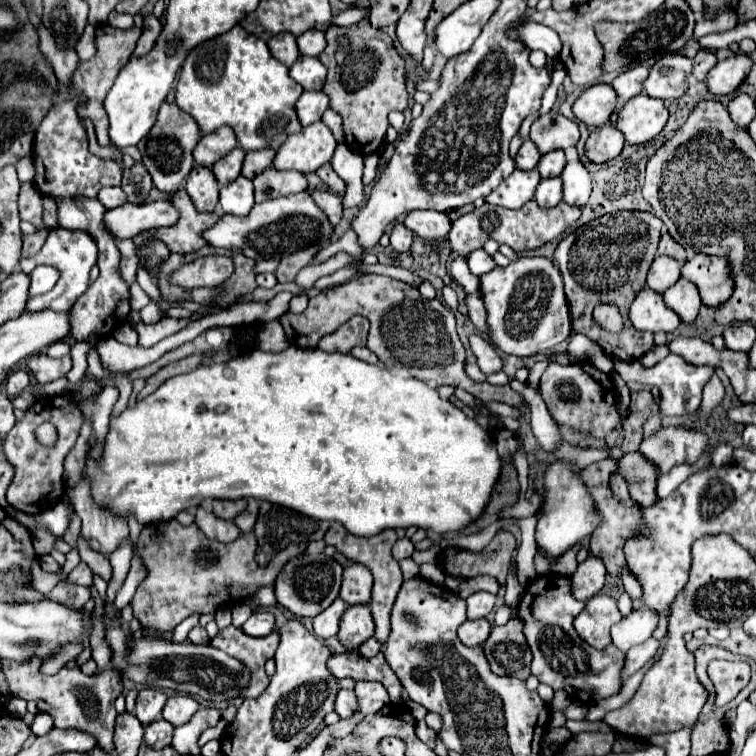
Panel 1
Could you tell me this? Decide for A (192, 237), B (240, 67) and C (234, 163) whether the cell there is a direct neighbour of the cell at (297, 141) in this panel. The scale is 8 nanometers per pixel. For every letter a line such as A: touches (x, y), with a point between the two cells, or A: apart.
A: apart
B: touches (290, 135)
C: apart

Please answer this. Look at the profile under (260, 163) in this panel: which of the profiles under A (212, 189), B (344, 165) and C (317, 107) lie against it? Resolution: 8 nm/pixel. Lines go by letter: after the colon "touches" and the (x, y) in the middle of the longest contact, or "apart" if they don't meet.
A: apart
B: apart
C: apart

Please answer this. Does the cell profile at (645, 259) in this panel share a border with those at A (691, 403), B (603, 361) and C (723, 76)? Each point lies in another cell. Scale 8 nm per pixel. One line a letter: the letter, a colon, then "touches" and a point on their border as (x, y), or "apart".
A: touches (625, 360)
B: touches (598, 344)
C: apart

